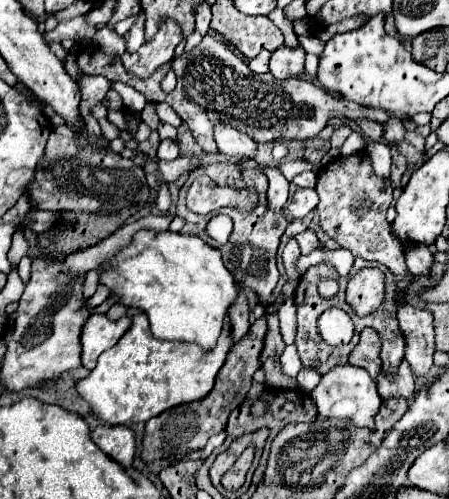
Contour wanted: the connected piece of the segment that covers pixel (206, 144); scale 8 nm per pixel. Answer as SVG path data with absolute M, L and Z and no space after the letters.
M209 34L203 36L203 40L191 52L183 52L167 64L177 76L177 86L169 94L163 94L159 88L159 82L165 76L165 66L161 70L155 70L147 80L133 78L133 74L123 68L119 56L103 54L99 50L90 51L87 46L79 48L77 64L85 74L103 74L113 82L121 80L123 84L133 86L135 90L145 94L149 102L167 100L167 104L191 128L193 138L201 144L205 152L217 152L213 140L215 120L231 124L233 128L249 134L249 138L253 138L255 142L271 142L277 138L309 140L319 134L325 128L327 120L333 116L345 116L351 120L369 118L377 122L393 118L393 114L385 114L385 110L369 110L369 106L357 106L355 102L349 102L341 96L335 98L313 82L301 78L279 80L271 72L255 74L249 70L241 56L237 56L227 44L219 42Z

